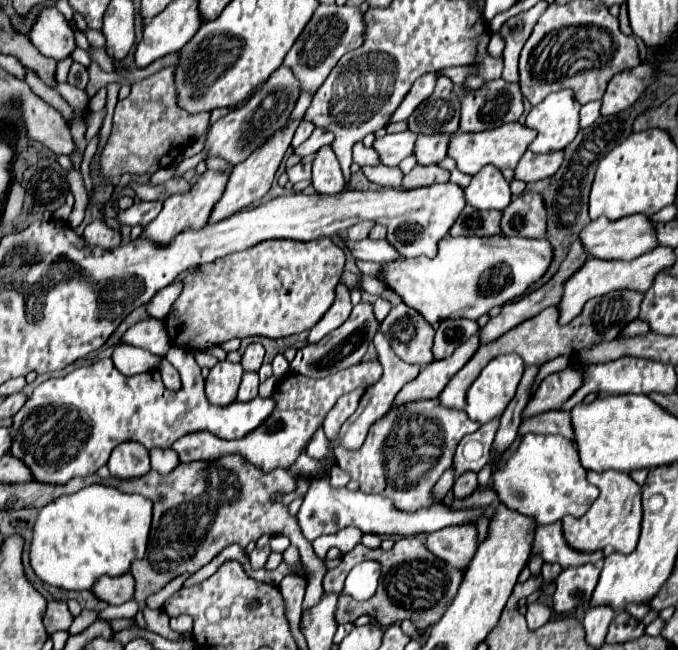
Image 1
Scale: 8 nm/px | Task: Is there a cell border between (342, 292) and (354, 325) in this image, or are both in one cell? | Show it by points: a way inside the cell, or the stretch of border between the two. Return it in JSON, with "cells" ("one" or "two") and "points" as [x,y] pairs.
{"cells":"two","points":[[307,343],[319,342],[329,332],[332,332],[335,328],[340,328],[341,324],[344,324],[345,320],[349,318],[354,305]]}

